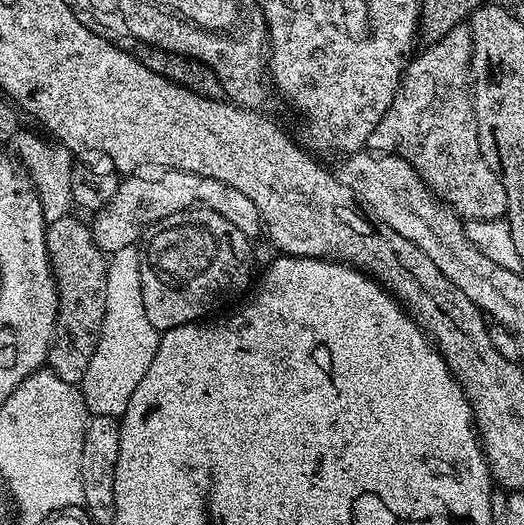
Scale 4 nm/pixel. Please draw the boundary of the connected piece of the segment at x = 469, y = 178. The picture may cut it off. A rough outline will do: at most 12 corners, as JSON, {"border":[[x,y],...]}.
{"border":[[472,29],[409,62],[367,146],[460,218],[507,216],[472,108]]}

